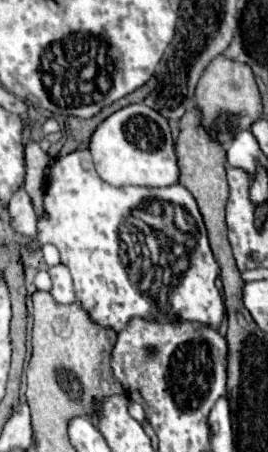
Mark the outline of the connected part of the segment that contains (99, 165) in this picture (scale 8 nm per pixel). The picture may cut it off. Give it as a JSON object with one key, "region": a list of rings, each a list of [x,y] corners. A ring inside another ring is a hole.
{"region":[[[145,103],[127,105],[109,115],[93,131],[89,151],[93,155],[99,177],[113,187],[125,187],[125,185],[165,187],[177,183],[179,179],[179,167],[167,119],[161,117],[151,107],[147,107]]]}

